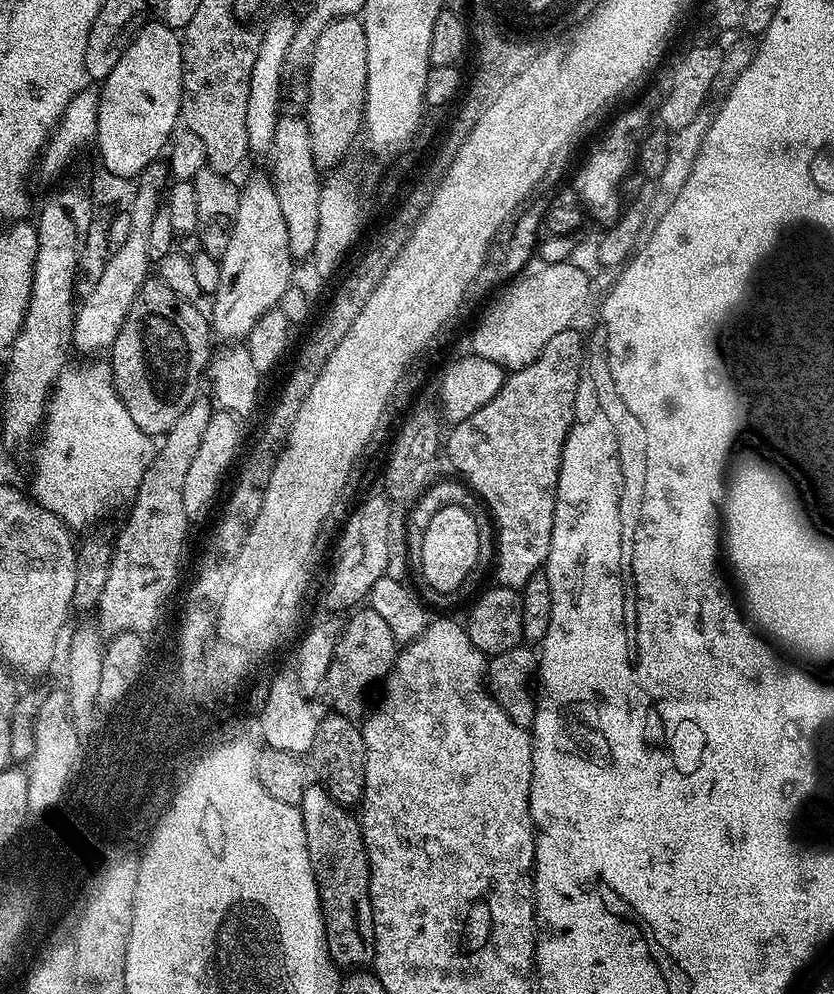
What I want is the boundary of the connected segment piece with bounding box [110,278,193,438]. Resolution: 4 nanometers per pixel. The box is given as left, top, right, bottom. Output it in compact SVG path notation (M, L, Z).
M149 278L145 280L144 285L138 290L138 294L126 314L126 318L124 319L126 326L122 326L118 338L113 342L110 349L112 381L116 383L116 392L122 398L126 410L130 410L130 418L134 418L138 430L142 430L145 434L153 438L163 437L165 433L174 426L174 422L178 420L178 416L192 404L193 400L188 396L186 396L184 400L182 400L182 398L176 398L176 400L154 398L154 386L152 386L152 384L156 384L156 382L152 382L152 378L146 378L146 376L150 376L148 372L150 372L150 366L152 366L152 364L150 364L152 358L142 358L142 354L140 354L140 350L138 350L138 348L140 348L140 346L138 346L138 334L140 334L140 332L138 332L138 330L142 330L142 326L144 326L144 328L148 326L148 320L152 318L152 314L164 314L164 310L158 310L158 308L182 308L182 306L180 306L181 300L180 296L174 294L174 290L170 290L170 286L163 284L159 278Z

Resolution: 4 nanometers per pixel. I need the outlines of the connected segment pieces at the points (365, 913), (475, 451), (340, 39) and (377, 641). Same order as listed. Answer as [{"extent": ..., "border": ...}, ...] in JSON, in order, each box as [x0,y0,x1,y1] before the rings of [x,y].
[{"extent":[298,783,376,970],"border":[[[309,783],[298,801],[302,822],[306,826],[306,850],[310,850],[310,866],[316,875],[320,909],[324,915],[324,933],[328,943],[328,957],[332,963],[344,970],[360,970],[376,959],[374,938],[374,914],[370,906],[370,878],[368,877],[368,855],[364,836],[360,833],[360,822],[352,816],[345,805],[338,803],[319,783]]]},{"extent":[446,326,586,589],"border":[[[573,326],[554,334],[554,338],[550,338],[550,342],[546,342],[546,346],[542,346],[542,354],[538,354],[538,358],[534,358],[534,362],[522,366],[522,370],[505,375],[502,390],[498,390],[498,394],[494,394],[494,398],[490,398],[490,402],[486,402],[486,406],[482,406],[482,410],[470,414],[470,418],[459,421],[453,427],[456,429],[452,433],[449,431],[446,436],[446,452],[448,448],[448,456],[452,459],[453,466],[461,472],[459,475],[463,477],[468,487],[476,493],[477,497],[483,503],[484,500],[488,503],[488,508],[492,511],[493,518],[496,519],[495,583],[501,588],[524,589],[526,582],[530,582],[530,578],[536,572],[541,571],[546,561],[548,561],[550,534],[554,526],[554,510],[556,509],[556,487],[558,486],[558,474],[560,473],[560,455],[564,449],[568,432],[572,428],[572,421],[576,418],[576,391],[580,383],[582,383],[582,369],[586,364],[586,340],[585,337],[584,340],[580,337],[578,329],[579,327]]]},{"extent":[306,16,368,170],"border":[[[348,16],[326,26],[314,46],[312,68],[308,72],[309,100],[306,105],[306,119],[310,130],[310,146],[321,169],[327,170],[336,163],[339,165],[361,135],[368,77],[367,45],[363,23],[356,16]]]},{"extent":[322,607,398,717],"border":[[[357,607],[347,617],[344,632],[340,635],[340,641],[334,650],[334,658],[330,662],[330,670],[326,670],[322,696],[328,699],[328,704],[332,707],[329,709],[342,716],[355,717],[364,691],[371,684],[379,685],[387,677],[397,655],[398,645],[394,634],[390,634],[390,626],[386,626],[386,621],[370,607]]]}]

